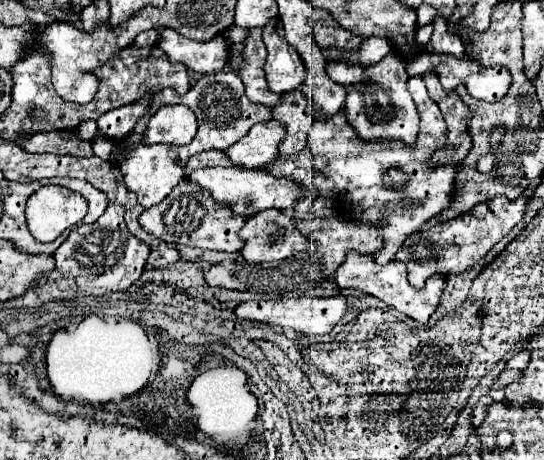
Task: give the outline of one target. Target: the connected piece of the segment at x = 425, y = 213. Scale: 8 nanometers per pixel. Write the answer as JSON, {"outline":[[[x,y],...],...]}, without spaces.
{"outline":[[[410,77],[408,91],[420,111],[418,147],[404,147],[402,143],[360,143],[360,139],[352,135],[344,111],[336,113],[332,119],[320,119],[320,115],[312,111],[312,103],[308,103],[308,115],[314,119],[310,131],[314,167],[326,175],[326,179],[334,181],[338,201],[344,197],[344,213],[348,219],[372,225],[380,231],[382,249],[374,253],[378,265],[390,263],[406,237],[420,231],[424,223],[450,207],[454,199],[456,171],[460,169],[460,163],[430,165],[436,151],[448,149],[446,123],[438,105],[430,99],[422,77]]]}

